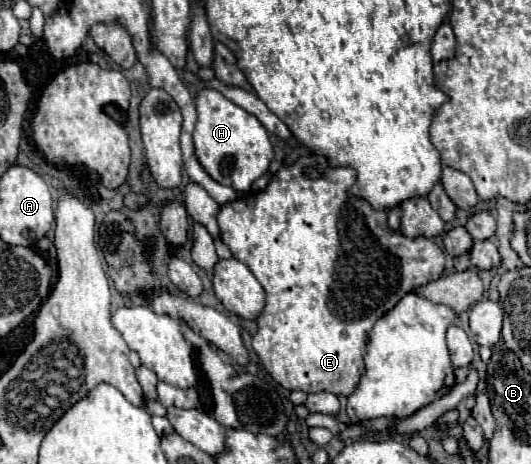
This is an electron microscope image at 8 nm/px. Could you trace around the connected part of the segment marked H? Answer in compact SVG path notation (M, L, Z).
M202 88L196 94L198 122L194 130L196 158L204 170L220 184L232 186L234 190L248 190L256 178L260 178L274 156L266 128L252 118L246 110L224 98L218 90Z

